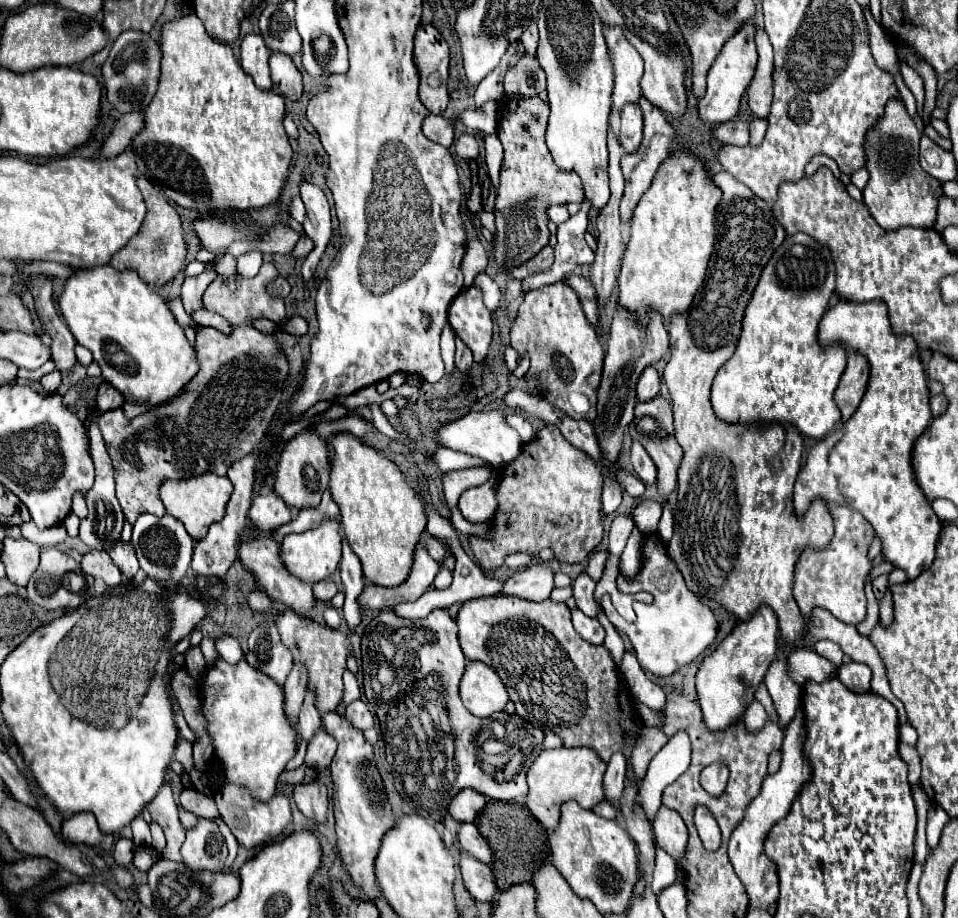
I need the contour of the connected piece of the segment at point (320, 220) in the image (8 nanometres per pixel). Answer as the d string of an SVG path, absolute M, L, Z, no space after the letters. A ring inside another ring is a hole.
M307 179L301 181L301 197L307 209L307 219L303 223L305 235L313 241L313 251L305 257L303 269L301 269L303 279L309 281L331 239L331 211L329 211L325 193L317 185L309 183Z

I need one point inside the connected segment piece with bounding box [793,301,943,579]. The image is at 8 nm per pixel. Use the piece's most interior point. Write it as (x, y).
(866, 466)

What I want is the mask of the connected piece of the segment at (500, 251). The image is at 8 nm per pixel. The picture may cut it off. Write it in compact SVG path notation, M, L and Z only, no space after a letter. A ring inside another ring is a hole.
M507 97L507 111L499 119L497 137L503 143L505 159L501 165L501 183L495 199L495 239L493 239L493 261L497 269L511 271L517 265L533 259L547 243L547 217L545 207L565 205L571 201L583 201L581 179L573 173L559 171L555 167L549 149L545 145L545 127L549 107L539 97L533 99L511 99Z

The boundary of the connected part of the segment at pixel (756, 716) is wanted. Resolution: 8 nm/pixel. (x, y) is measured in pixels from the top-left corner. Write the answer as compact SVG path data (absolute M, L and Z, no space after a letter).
M753 701L753 703L747 707L743 721L745 721L747 731L757 731L757 729L761 729L761 727L767 723L767 713L765 713L763 705L757 703L757 701Z

